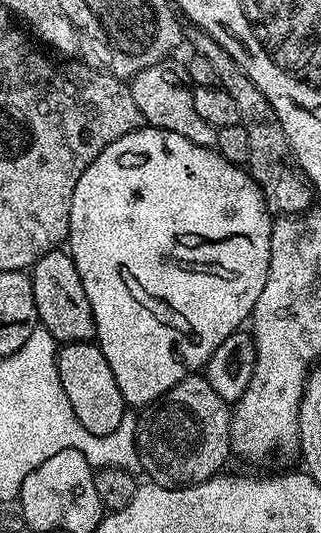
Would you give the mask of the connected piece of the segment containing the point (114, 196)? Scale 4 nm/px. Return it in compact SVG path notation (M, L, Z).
M144 125L129 132L129 136L121 136L121 140L109 144L109 148L105 148L105 152L101 152L101 156L97 156L89 168L85 168L81 180L77 180L77 188L73 188L69 253L85 284L89 306L93 308L94 341L101 348L105 360L109 360L109 368L113 368L113 380L117 380L117 388L121 388L121 396L128 407L145 407L169 392L173 384L202 371L209 356L217 352L221 340L236 333L242 327L239 325L242 322L244 325L250 319L257 296L261 296L261 288L265 288L265 276L269 276L272 221L273 215L265 204L261 188L240 163L225 160L225 156L210 146L198 146L185 140L185 136L177 136L177 132L165 132L156 126Z

